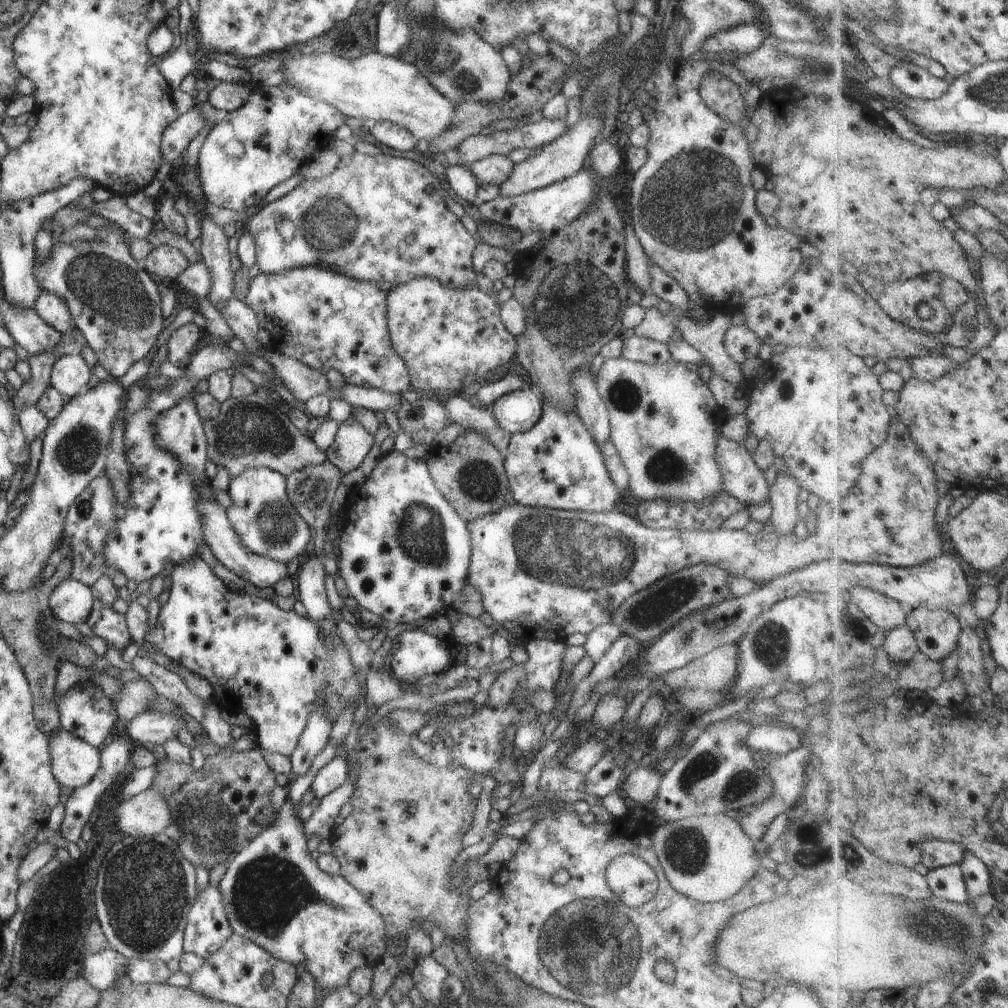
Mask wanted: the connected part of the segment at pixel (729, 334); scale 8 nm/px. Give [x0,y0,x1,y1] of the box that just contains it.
[722,324,762,364]

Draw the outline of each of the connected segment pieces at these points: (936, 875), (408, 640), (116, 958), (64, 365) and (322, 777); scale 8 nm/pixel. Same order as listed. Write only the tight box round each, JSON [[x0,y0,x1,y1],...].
[[925,865,969,903],[388,629,453,683],[78,948,127,993],[49,353,92,399],[311,752,348,799]]

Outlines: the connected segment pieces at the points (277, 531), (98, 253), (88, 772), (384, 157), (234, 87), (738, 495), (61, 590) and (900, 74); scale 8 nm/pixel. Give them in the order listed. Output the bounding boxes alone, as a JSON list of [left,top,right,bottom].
[[225,466,309,568],[33,225,167,378],[48,728,99,789],[244,151,478,288],[206,81,252,113],[715,433,769,507],[48,578,95,627],[888,63,950,100]]

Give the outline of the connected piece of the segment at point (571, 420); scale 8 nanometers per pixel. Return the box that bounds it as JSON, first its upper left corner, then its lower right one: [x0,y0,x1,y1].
[503,404,620,512]

